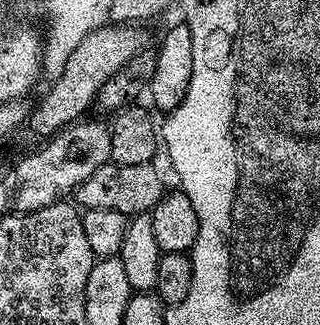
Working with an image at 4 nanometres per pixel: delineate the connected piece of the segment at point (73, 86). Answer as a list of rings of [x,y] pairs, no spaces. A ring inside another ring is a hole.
[[[108,22],[102,28],[89,30],[86,38],[82,38],[82,42],[74,46],[59,76],[51,81],[48,93],[31,109],[26,123],[27,130],[36,136],[51,138],[69,124],[77,123],[87,113],[84,111],[95,105],[96,95],[102,90],[102,86],[141,51],[140,31],[139,27],[121,26],[115,22]]]

